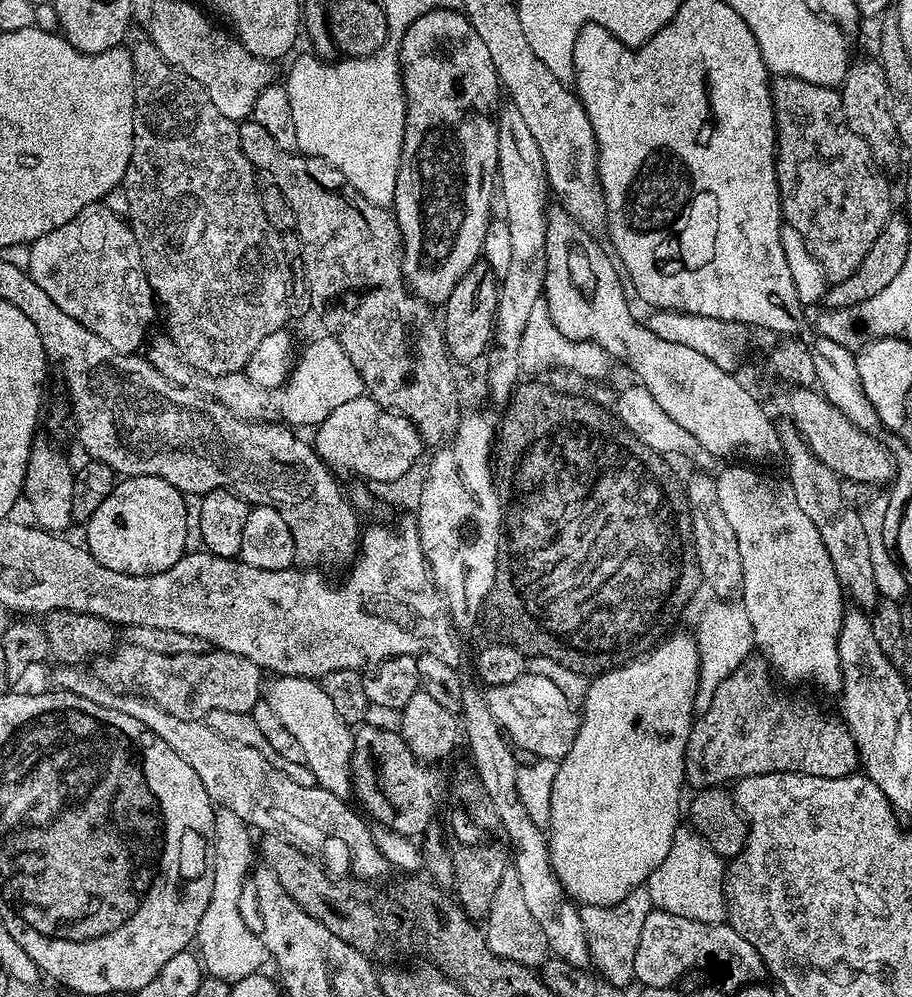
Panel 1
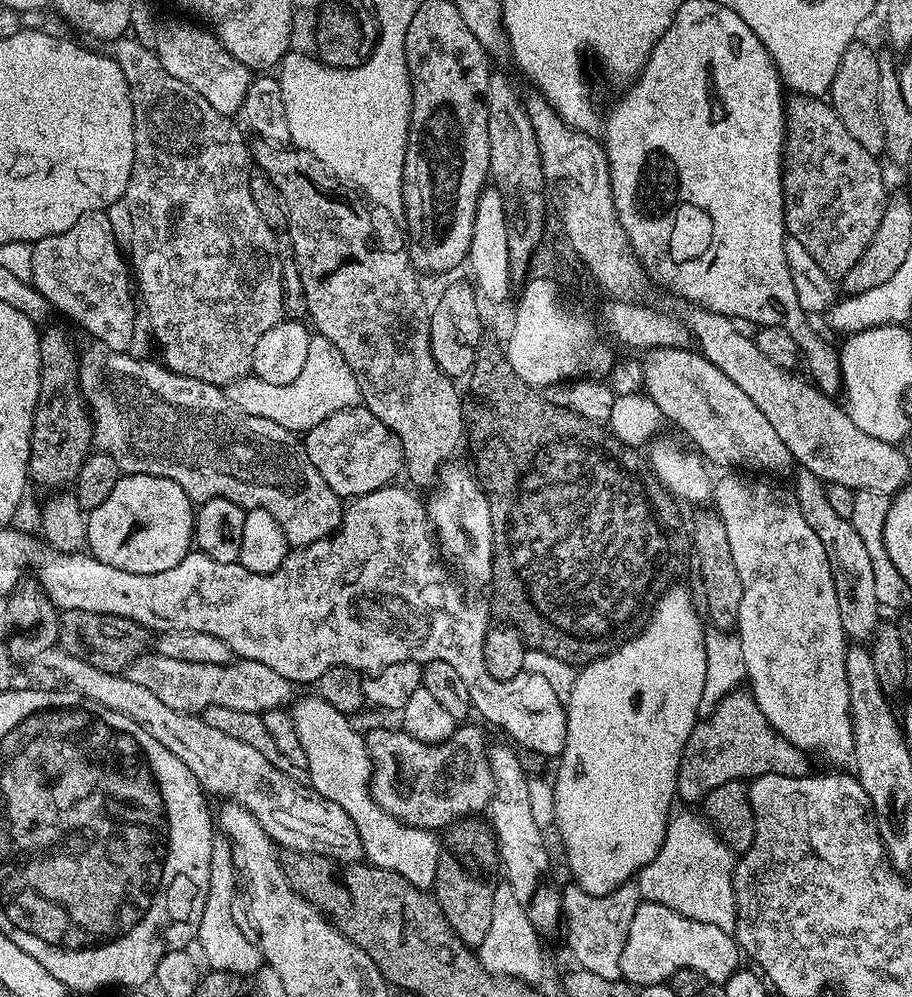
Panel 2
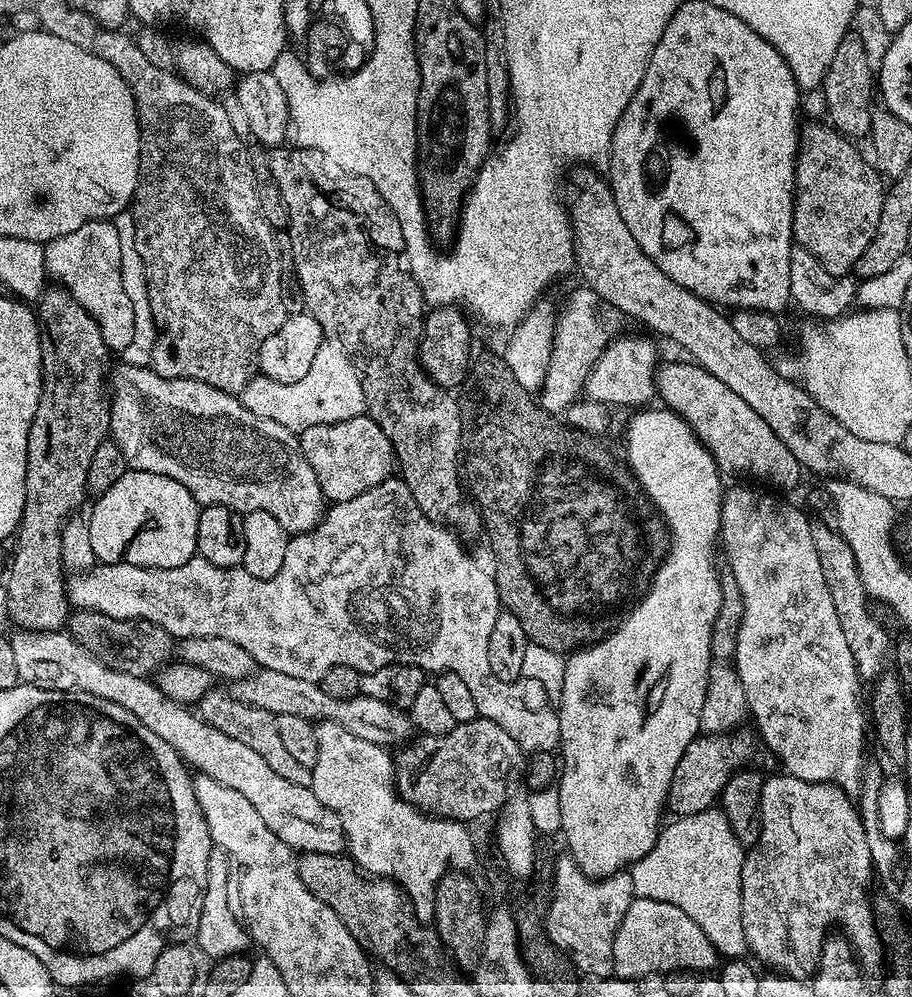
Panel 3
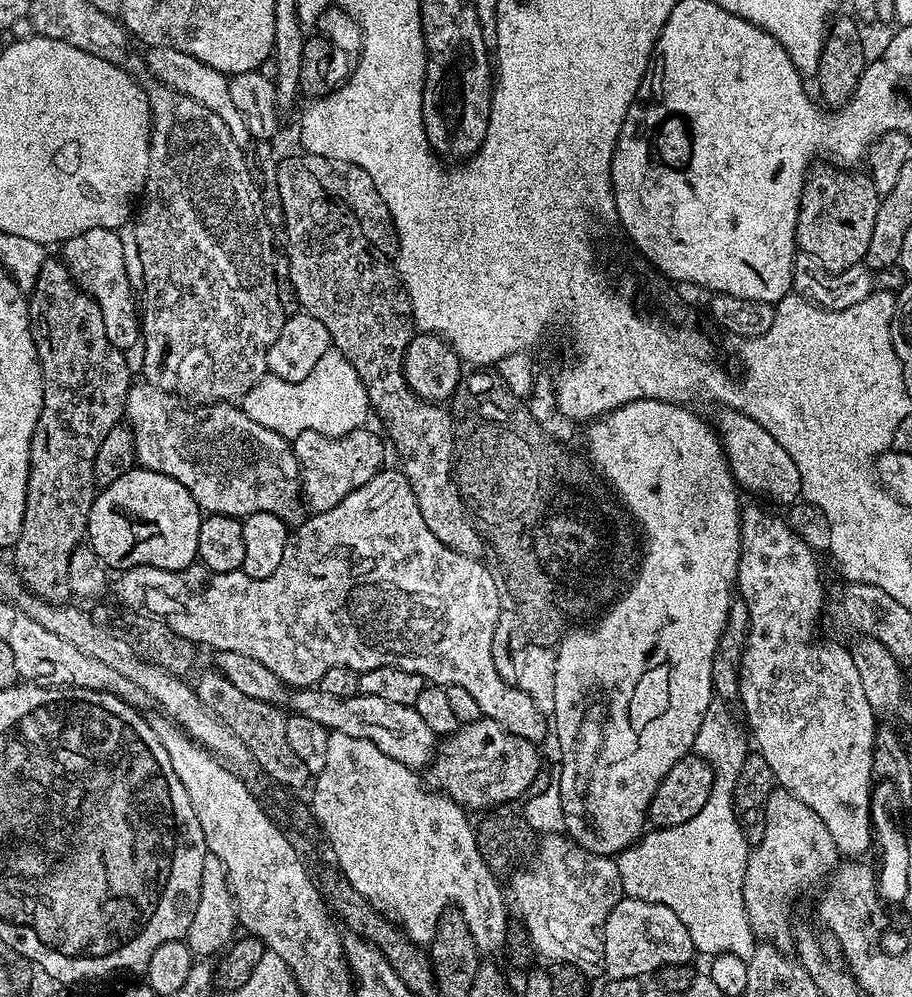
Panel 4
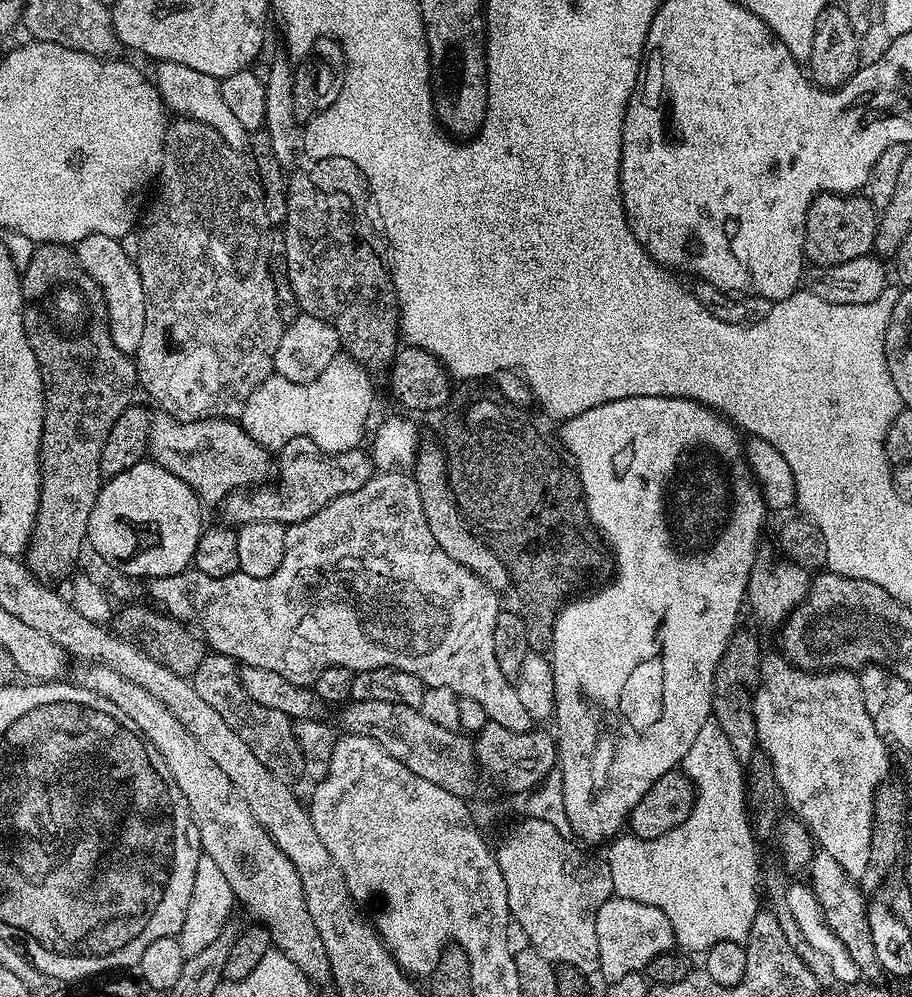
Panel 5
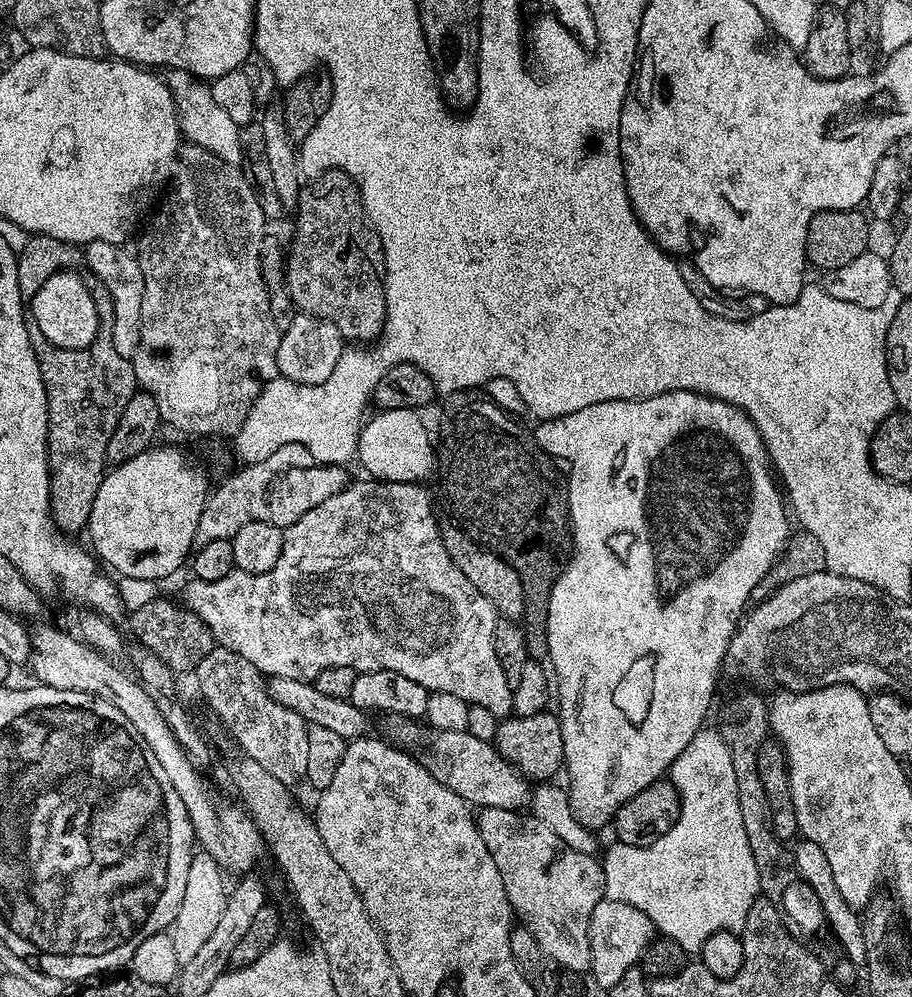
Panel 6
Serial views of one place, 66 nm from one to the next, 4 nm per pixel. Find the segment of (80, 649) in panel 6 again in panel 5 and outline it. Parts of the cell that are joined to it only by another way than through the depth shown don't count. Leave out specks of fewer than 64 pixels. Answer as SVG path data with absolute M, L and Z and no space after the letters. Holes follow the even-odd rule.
M88 664L82 668L84 669L78 677L80 687L97 692L102 698L114 702L114 706L118 706L122 714L129 716L138 726L140 733L156 747L158 754L162 754L166 766L170 766L170 774L174 774L174 782L178 782L178 790L182 790L192 811L194 822L198 826L203 855L214 858L222 874L226 874L226 882L230 882L230 890L236 895L236 904L240 906L244 904L245 910L256 919L253 921L271 934L275 951L286 954L286 958L290 958L294 966L298 966L305 972L309 980L327 981L331 973L330 962L326 946L322 944L322 937L318 934L318 926L314 926L314 918L310 918L310 910L306 906L306 894L302 890L302 878L298 870L294 870L294 862L290 862L290 858L286 858L286 854L278 850L268 831L261 826L258 818L254 818L254 810L246 806L246 798L238 794L234 782L230 782L230 778L222 774L221 768L210 759L210 754L206 754L206 750L198 746L194 734L190 734L190 730L186 730L186 726L182 726L182 722L178 722L178 718L174 718L174 714L170 714L170 710L166 710L166 706L162 706L162 702L158 702L154 694L142 690L142 686L136 685L135 682L122 678L122 674L110 670L110 666Z

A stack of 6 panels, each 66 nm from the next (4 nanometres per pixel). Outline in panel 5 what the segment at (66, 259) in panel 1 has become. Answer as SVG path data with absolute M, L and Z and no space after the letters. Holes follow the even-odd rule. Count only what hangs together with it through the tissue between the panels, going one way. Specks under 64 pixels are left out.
M90 234L74 245L74 251L82 270L98 282L108 303L108 325L114 346L127 356L135 357L138 346L142 346L142 330L146 326L146 294L142 290L142 278L136 261L123 248L121 241L106 234Z

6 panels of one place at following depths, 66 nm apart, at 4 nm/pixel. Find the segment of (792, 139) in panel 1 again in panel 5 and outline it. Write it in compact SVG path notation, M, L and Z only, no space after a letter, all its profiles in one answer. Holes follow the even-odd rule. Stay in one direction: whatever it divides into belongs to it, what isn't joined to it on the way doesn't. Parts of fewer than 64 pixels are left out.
M831 190L822 192L810 202L810 210L806 214L806 234L804 235L804 254L813 265L829 268L842 262L850 262L854 258L862 258L873 251L872 243L876 237L877 209L863 195L837 194Z

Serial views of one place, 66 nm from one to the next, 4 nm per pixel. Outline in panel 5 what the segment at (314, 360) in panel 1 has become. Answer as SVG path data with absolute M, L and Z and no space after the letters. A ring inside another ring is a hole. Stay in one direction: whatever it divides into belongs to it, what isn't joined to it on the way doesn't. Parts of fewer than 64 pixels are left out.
M341 354L314 378L305 384L290 382L275 374L268 376L250 398L246 398L246 410L242 410L239 423L243 424L246 434L254 438L263 448L279 450L290 438L310 438L320 452L348 452L361 447L364 436L364 423L372 412L372 380L368 369L361 366L353 356Z

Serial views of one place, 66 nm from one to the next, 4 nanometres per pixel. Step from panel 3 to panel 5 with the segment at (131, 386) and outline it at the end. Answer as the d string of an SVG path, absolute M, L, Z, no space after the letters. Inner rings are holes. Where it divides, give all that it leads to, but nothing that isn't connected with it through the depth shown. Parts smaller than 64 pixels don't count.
M167 414L157 415L150 426L148 450L155 464L182 478L205 505L219 506L234 492L263 485L274 472L269 449L250 438L243 424L234 420L176 420Z

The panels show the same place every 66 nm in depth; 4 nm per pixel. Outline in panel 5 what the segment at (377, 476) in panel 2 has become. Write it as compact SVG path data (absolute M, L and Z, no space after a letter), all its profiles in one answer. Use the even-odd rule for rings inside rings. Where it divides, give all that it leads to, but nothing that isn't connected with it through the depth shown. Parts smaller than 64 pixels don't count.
M290 438L278 452L278 476L280 481L265 483L255 490L234 492L219 505L223 523L229 526L249 524L255 520L269 520L285 526L297 524L322 510L334 498L350 494L362 486L374 474L372 457L363 447L348 452L320 452L310 438Z

